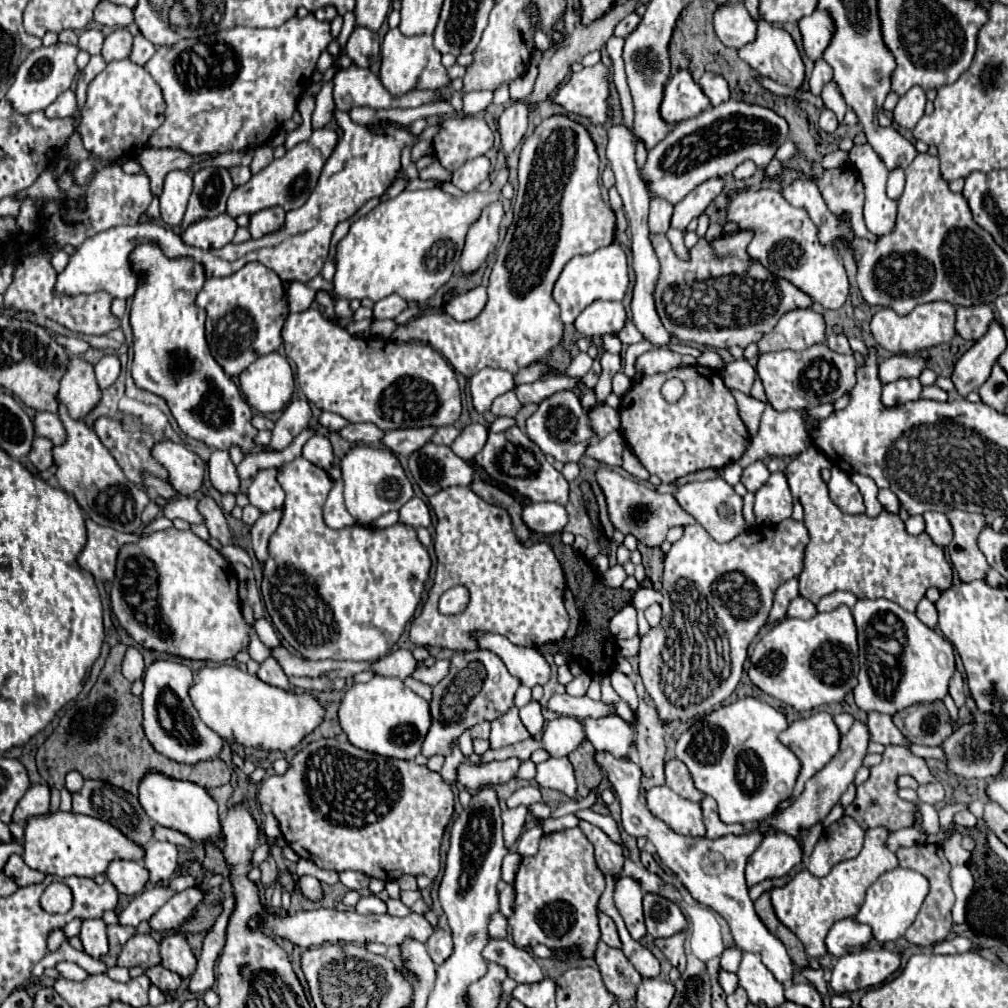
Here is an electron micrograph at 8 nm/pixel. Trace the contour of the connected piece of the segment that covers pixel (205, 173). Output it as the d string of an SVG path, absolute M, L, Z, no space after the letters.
M206 166L194 172L194 190L188 200L188 210L184 214L180 230L200 218L214 218L226 212L226 200L234 190L232 178L228 170L216 170L214 166Z

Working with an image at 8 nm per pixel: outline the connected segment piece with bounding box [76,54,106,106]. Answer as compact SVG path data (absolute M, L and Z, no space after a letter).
M102 54L98 56L90 56L90 62L88 66L78 74L78 88L76 88L76 98L78 98L78 104L82 106L84 104L84 98L86 98L86 88L88 84L106 68L106 60L102 58Z

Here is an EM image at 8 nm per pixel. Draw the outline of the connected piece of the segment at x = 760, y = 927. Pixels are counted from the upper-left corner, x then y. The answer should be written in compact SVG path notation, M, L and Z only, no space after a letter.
M596 752L594 756L600 772L604 774L604 778L610 782L616 798L620 800L620 808L622 808L622 826L630 836L644 836L648 838L654 846L656 852L660 856L660 860L674 872L678 874L678 878L682 880L682 884L700 884L700 890L696 892L696 898L700 904L716 910L730 926L734 942L740 950L746 952L760 952L762 954L762 962L766 964L766 968L774 974L774 978L780 984L792 982L794 978L794 964L786 952L786 948L782 946L782 942L770 934L770 930L766 930L766 926L760 922L758 914L754 912L754 904L748 896L748 886L746 886L746 878L744 878L744 866L748 856L758 848L758 844L762 842L762 832L756 830L748 830L740 836L722 836L718 840L708 840L708 838L692 838L692 836L682 836L676 834L674 830L670 830L670 826L666 826L662 820L654 818L650 814L650 810L640 804L638 792L640 792L640 778L642 778L642 770L638 770L638 764L632 760L618 760L612 754L602 754Z

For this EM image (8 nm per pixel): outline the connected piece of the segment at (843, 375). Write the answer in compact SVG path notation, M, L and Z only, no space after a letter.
M826 344L810 346L802 352L794 350L780 350L780 352L766 352L760 356L756 372L764 384L766 398L774 406L774 410L802 410L814 408L822 402L832 402L834 394L846 394L856 384L856 360L852 356L844 356L832 352Z

